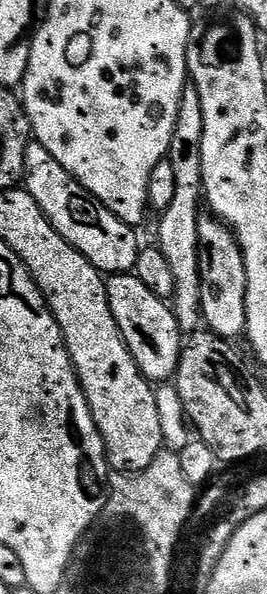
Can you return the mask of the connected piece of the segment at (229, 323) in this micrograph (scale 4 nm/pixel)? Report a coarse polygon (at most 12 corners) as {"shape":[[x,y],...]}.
{"shape":[[199,225],[204,326],[237,341],[247,325],[247,265],[233,230]]}

